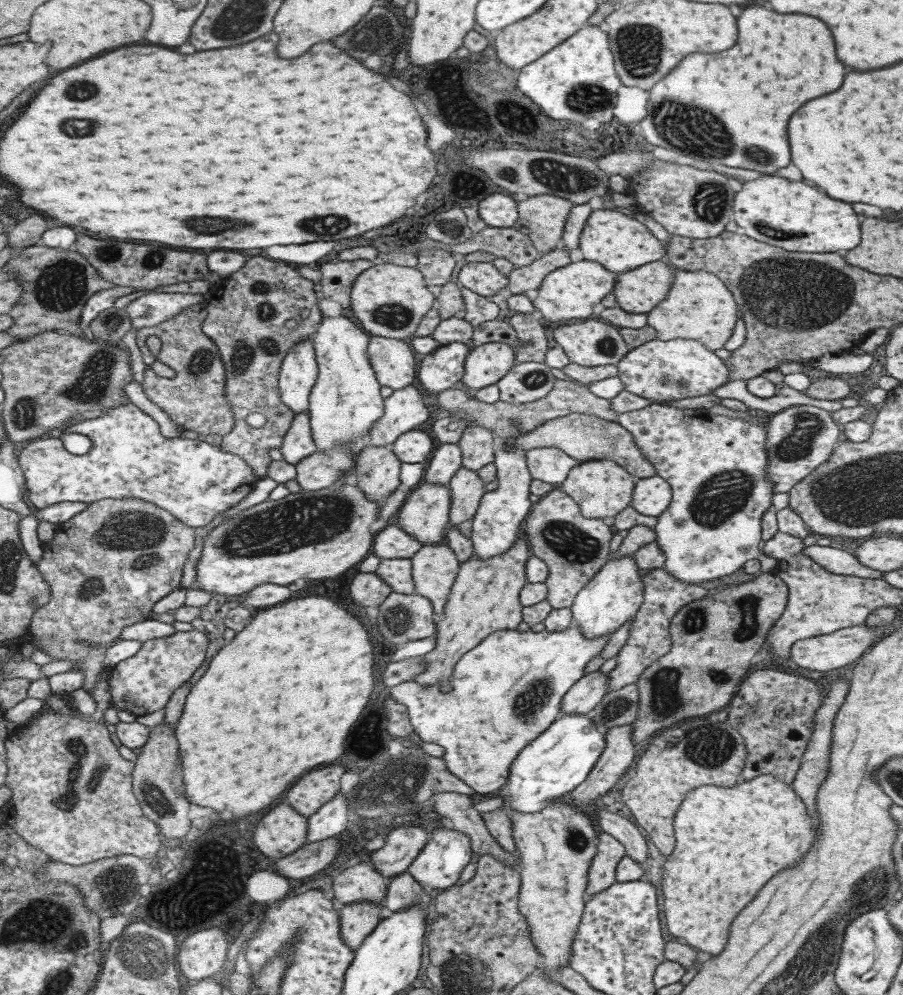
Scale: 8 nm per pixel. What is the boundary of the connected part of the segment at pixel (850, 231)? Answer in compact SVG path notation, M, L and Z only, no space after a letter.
M763 174L754 180L745 181L741 189L734 193L731 212L731 219L743 235L786 251L837 253L839 250L851 250L860 243L860 226L849 204L831 200L815 188L805 186L805 182L787 181L779 175Z

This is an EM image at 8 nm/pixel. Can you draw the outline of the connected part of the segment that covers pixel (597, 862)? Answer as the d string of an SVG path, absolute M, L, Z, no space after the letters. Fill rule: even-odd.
M598 831L597 837L596 853L587 869L585 900L615 883L616 864L626 855L623 845L610 834Z

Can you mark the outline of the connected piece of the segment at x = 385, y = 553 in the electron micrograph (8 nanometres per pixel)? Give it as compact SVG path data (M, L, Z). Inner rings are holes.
M392 522L376 528L370 554L380 560L393 558L411 559L419 551L421 544L405 534Z

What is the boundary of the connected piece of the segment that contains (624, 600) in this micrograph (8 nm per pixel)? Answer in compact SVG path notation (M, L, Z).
M612 555L585 583L570 606L571 620L585 638L609 636L634 618L643 600L642 575L643 572L637 569L632 556L617 558Z

